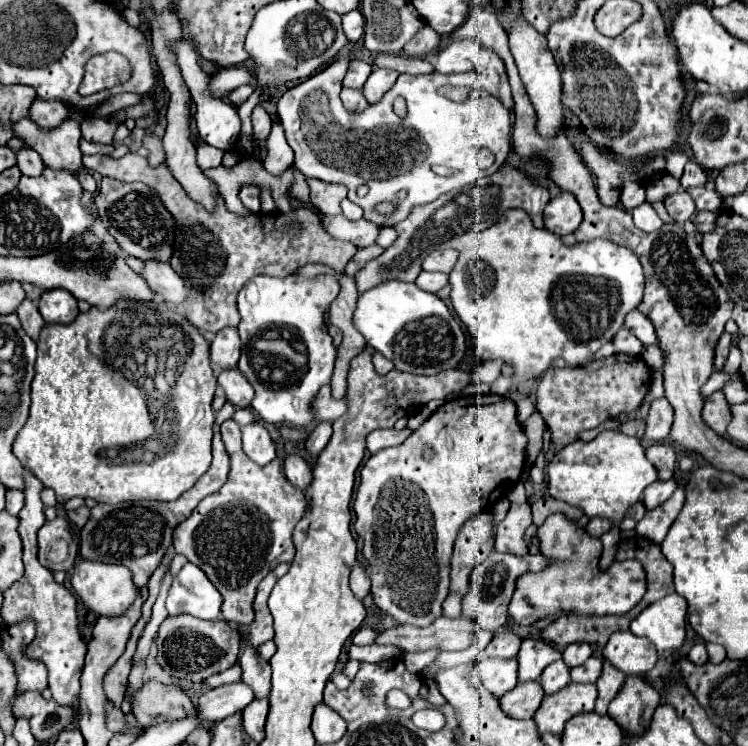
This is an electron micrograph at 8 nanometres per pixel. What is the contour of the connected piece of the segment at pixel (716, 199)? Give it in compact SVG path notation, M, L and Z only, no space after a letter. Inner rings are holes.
M692 188L692 190L688 190L688 194L694 198L698 210L718 210L718 206L722 206L722 200L714 190Z

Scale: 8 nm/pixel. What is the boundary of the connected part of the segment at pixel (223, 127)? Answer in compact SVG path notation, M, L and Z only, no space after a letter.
M180 38L180 42L172 42L172 48L174 48L174 54L176 54L176 62L182 70L182 76L184 76L184 82L188 84L190 88L190 94L192 94L192 100L196 104L196 124L198 124L198 134L210 144L210 146L216 146L220 150L230 150L240 134L240 118L238 118L238 112L234 110L232 104L228 102L220 102L216 100L214 96L210 96L208 88L210 88L210 76L198 66L198 54L194 52L194 46L192 46L192 40L188 38Z

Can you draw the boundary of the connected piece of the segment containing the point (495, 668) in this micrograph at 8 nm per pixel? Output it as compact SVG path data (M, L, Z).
M480 656L476 660L476 668L472 672L474 682L484 686L490 694L500 698L508 690L512 690L518 684L516 676L516 658L510 660L498 660L498 658L486 658Z

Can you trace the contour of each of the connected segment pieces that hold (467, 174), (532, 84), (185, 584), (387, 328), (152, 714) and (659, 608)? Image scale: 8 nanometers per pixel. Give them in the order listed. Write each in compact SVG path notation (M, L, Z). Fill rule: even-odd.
M338 58L322 72L284 92L278 100L278 116L286 140L294 150L294 166L306 178L344 184L348 198L362 206L366 220L378 226L394 226L408 216L412 206L428 204L450 190L474 184L494 174L506 162L512 134L510 112L498 98L472 88L476 86L474 70L446 76L440 72L420 76L400 74L392 90L378 104L352 114L340 100L348 60ZM442 86L470 86L470 94L464 102L456 104L440 94ZM396 96L404 96L408 102L406 118L396 116L392 110ZM434 164L454 168L454 176L438 176L432 170ZM362 184L370 188L364 198L356 194ZM400 190L406 192L402 200L398 198ZM380 202L394 204L396 212L390 216L374 212Z
M520 16L510 26L508 42L510 42L510 52L512 52L516 66L518 66L520 78L528 90L528 96L532 98L536 112L538 112L538 132L544 138L552 138L564 126L564 108L562 108L562 100L560 100L560 88L562 88L560 70L554 62L552 52L548 50L546 36L538 34L536 28L530 22L526 22L526 18Z
M184 564L184 568L174 576L172 586L166 598L166 610L170 616L192 614L204 620L220 618L222 596L214 588L214 584L206 578L206 574L194 566Z
M388 280L360 294L352 324L366 338L368 346L394 362L398 370L410 374L432 376L456 368L466 350L462 328L446 304L436 294L420 290L412 282Z
M148 680L140 690L130 696L132 714L142 726L160 724L166 720L178 720L194 716L196 708L182 688L176 684L164 684L158 680Z
M670 594L660 602L644 608L630 624L630 632L648 638L658 652L676 650L686 638L686 602L678 594Z

